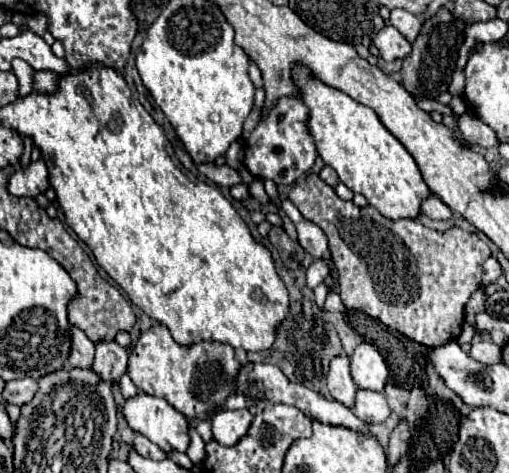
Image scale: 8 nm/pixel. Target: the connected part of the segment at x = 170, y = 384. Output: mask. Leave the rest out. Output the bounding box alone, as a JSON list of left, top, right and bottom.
[127,324,241,420]

